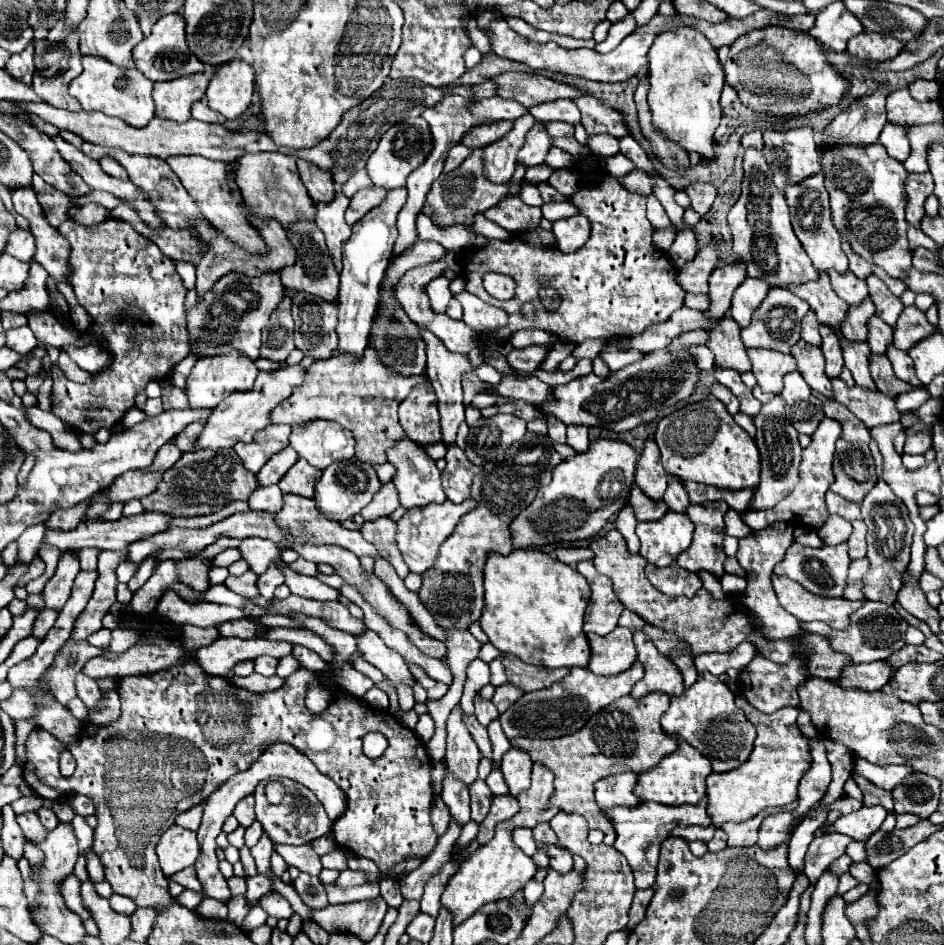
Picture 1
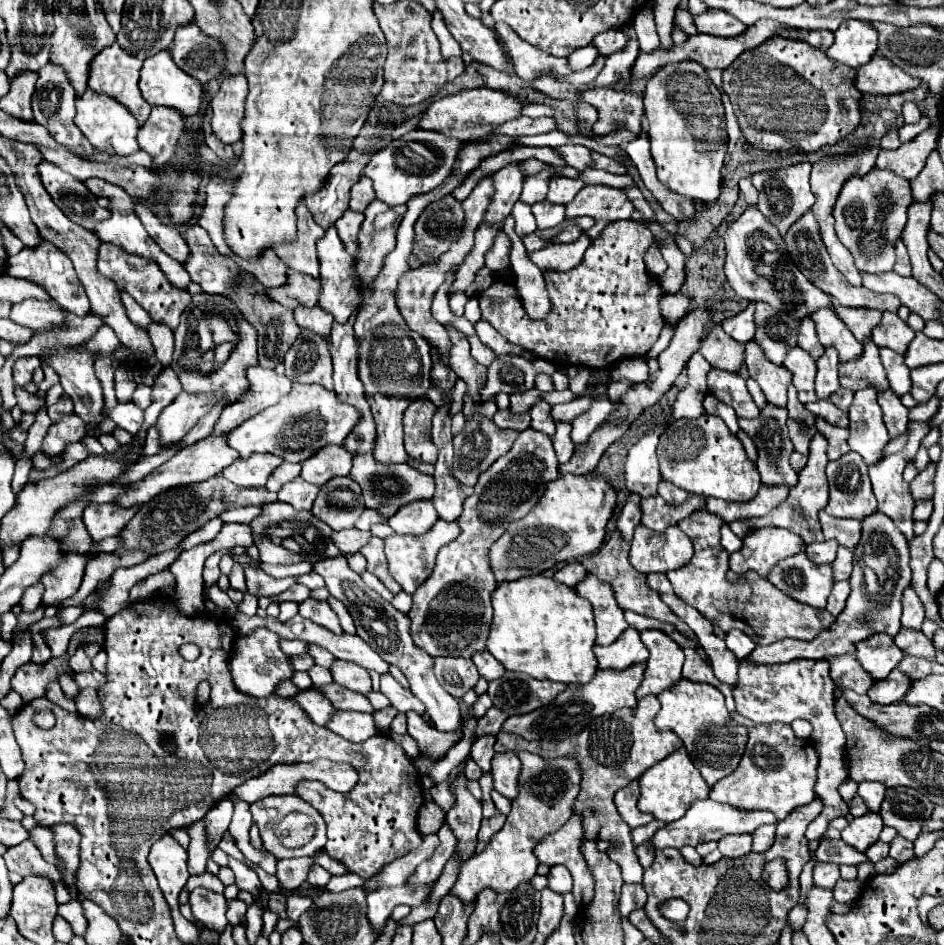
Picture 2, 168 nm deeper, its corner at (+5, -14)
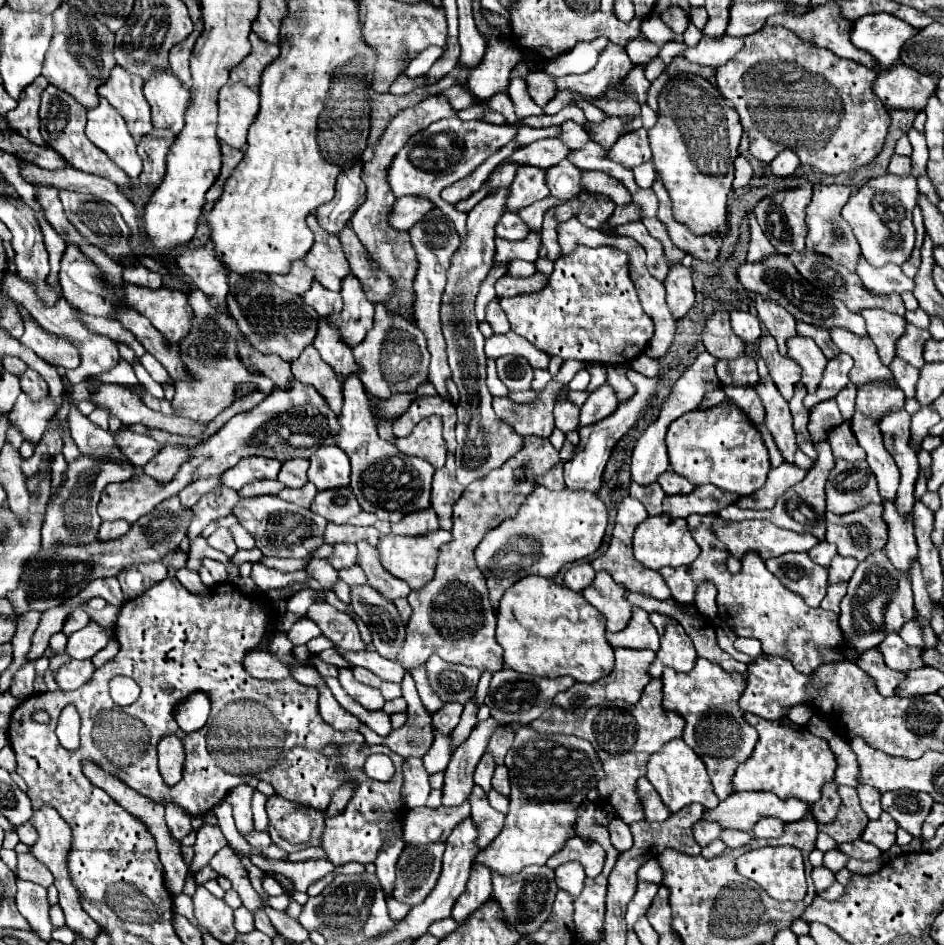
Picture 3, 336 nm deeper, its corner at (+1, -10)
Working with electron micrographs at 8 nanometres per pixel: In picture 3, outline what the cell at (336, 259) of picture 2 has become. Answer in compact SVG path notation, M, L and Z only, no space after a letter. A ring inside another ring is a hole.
M353 275L343 279L341 297L345 305L341 315L329 315L327 319L337 327L341 339L349 347L355 347L373 327L373 305L365 299L365 291L361 291L361 283L357 283L357 277Z

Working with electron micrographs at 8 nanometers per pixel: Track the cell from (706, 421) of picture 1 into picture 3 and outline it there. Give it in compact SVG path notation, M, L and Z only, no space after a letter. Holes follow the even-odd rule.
M733 401L675 419L667 431L667 451L677 475L689 479L693 485L711 483L737 495L751 495L761 489L771 469L761 433Z

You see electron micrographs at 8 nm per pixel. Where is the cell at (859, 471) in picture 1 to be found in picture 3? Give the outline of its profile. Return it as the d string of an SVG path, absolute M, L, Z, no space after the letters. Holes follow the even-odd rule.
M837 459L825 483L827 511L845 515L857 511L869 503L881 503L877 481L869 471L867 461L845 461Z

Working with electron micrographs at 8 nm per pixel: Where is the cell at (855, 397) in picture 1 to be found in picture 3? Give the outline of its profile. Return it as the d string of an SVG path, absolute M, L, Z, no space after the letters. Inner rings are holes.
M829 399L825 403L819 403L817 407L813 407L811 411L811 419L809 419L809 433L811 439L817 441L827 441L827 433L829 429L835 429L843 423L843 417L839 413L839 407L835 403L835 399Z

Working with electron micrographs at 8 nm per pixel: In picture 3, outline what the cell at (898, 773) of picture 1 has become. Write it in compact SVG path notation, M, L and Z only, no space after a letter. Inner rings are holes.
M857 787L857 793L859 793L859 801L861 801L861 809L865 811L865 815L869 819L877 819L883 811L881 811L881 805L879 805L879 797L881 793L879 791L873 791L873 787Z

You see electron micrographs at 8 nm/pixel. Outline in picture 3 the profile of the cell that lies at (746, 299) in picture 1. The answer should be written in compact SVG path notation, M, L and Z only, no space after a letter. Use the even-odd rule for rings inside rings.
M733 311L731 313L731 327L737 333L737 337L741 337L745 343L753 343L761 337L761 323L751 313Z

